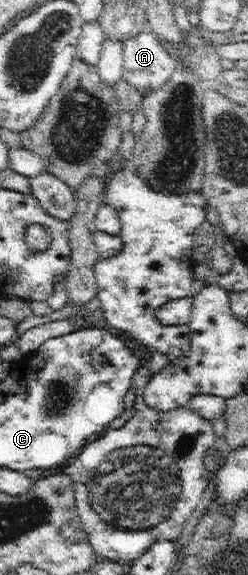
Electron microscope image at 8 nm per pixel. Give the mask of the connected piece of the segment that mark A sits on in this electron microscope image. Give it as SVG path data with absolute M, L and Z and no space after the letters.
M147 28L124 42L123 58L122 78L144 96L163 86L176 69L173 57Z

